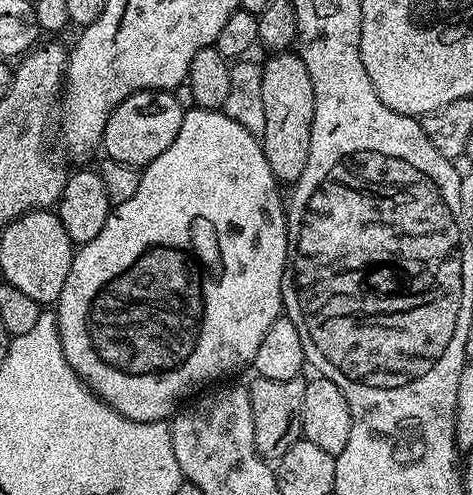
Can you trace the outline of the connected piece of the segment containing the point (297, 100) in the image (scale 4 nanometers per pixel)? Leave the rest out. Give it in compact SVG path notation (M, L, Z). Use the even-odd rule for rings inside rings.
M296 51L274 52L269 61L261 64L263 74L263 111L267 126L259 137L265 151L271 174L282 185L292 186L307 166L307 154L311 150L311 126L315 118L315 90L311 86L311 74Z

